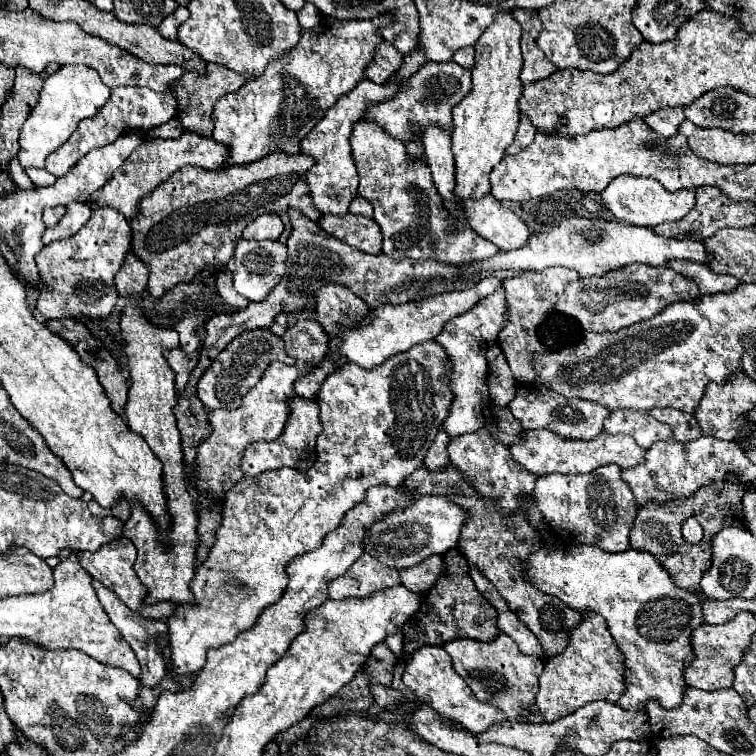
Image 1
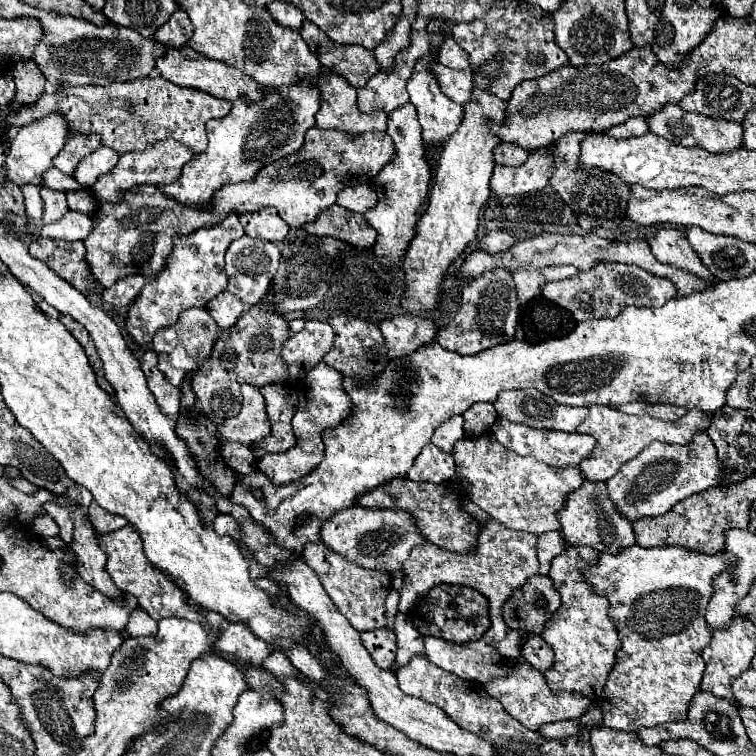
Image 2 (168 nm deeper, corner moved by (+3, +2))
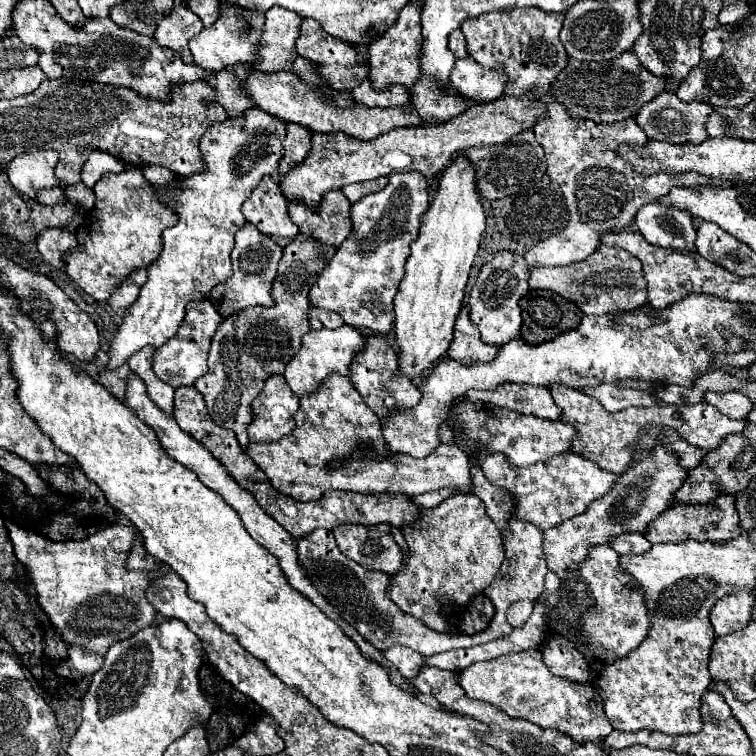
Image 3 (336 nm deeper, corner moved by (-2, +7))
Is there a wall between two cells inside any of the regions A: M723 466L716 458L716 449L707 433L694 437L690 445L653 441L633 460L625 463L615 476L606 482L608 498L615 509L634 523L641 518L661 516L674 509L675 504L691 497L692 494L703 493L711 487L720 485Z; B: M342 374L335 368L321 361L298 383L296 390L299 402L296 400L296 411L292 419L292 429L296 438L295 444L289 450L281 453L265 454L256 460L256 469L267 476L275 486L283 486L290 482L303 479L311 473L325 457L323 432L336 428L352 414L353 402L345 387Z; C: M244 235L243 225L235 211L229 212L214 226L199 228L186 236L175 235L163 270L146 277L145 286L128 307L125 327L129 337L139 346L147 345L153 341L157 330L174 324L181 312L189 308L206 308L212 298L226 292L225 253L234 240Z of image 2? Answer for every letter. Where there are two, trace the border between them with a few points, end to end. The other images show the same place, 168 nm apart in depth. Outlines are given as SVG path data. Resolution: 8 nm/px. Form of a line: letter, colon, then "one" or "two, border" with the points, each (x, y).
A: one
B: one
C: one

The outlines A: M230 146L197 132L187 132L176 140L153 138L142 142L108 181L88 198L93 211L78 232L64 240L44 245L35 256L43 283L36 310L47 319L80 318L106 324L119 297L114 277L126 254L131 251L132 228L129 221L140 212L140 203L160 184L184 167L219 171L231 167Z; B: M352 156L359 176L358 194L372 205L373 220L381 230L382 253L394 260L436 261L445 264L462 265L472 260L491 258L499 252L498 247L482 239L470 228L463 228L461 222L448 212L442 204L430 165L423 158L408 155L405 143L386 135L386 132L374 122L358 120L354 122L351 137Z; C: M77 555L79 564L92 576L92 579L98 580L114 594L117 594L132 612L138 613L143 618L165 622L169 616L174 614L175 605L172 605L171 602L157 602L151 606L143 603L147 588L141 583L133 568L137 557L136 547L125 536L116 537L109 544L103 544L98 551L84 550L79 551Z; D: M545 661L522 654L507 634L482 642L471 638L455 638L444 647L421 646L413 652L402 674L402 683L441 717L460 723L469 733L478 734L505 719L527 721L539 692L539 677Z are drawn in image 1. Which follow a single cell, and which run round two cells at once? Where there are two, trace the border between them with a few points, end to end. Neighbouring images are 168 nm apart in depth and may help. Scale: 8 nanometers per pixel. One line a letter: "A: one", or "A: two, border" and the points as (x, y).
A: two, border (92, 210), (97, 207), (114, 207), (128, 221)
B: one
C: one
D: two, border (444, 647), (450, 656), (453, 669), (471, 693), (478, 700), (493, 705), (505, 718)

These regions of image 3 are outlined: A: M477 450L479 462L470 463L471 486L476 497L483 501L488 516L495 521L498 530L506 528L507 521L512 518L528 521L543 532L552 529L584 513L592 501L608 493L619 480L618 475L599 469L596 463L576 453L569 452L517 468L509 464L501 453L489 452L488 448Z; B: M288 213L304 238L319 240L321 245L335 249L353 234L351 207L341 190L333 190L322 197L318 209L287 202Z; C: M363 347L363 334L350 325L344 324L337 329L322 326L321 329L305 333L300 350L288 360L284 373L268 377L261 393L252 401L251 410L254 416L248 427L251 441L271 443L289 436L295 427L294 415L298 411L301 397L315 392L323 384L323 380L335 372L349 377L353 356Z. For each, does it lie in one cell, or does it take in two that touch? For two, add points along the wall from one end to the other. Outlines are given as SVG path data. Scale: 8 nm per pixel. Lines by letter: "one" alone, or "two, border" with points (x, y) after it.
A: two, border (478, 463), (485, 478), (506, 490), (514, 499), (511, 513), (513, 517)
B: one
C: two, border (283, 374), (282, 376), (288, 386), (300, 398)

